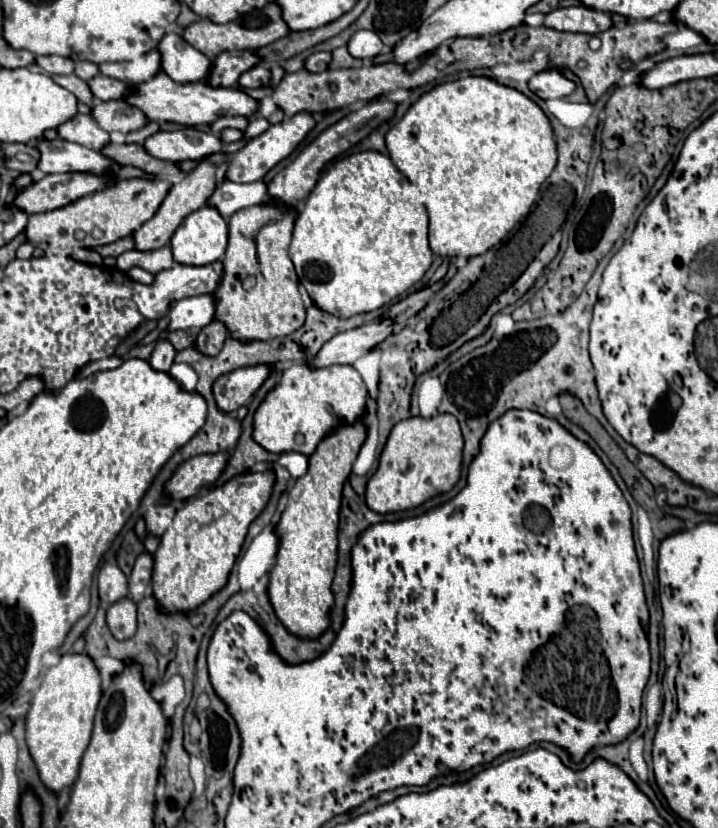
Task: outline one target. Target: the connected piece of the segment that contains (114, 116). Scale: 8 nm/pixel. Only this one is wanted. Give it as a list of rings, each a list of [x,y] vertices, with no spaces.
[[[96,101],[92,107],[92,117],[106,131],[130,133],[146,125],[144,113],[128,101]]]

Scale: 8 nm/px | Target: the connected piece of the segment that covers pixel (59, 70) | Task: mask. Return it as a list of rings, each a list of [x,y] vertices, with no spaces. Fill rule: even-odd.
[[[48,55],[48,57],[38,57],[36,61],[46,73],[50,75],[70,75],[74,71],[74,61],[60,57],[60,55]]]

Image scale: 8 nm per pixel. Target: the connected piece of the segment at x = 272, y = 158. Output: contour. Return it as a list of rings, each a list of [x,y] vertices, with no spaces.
[[[298,113],[298,115],[294,115],[294,117],[288,119],[288,121],[270,125],[268,131],[264,131],[262,135],[250,139],[240,151],[234,153],[234,157],[232,157],[230,165],[228,165],[226,177],[228,177],[230,181],[236,181],[236,183],[260,181],[278,161],[286,159],[286,157],[304,141],[304,137],[314,129],[314,125],[316,125],[316,119],[314,119],[312,113]]]

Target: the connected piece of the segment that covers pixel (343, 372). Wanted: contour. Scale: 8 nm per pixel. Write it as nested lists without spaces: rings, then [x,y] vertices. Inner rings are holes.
[[[292,365],[282,373],[280,383],[266,395],[254,415],[254,441],[270,453],[298,451],[312,455],[318,443],[342,425],[354,425],[366,415],[368,389],[362,375],[350,365],[332,365],[310,369],[310,365]]]

